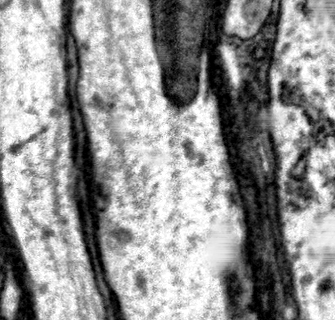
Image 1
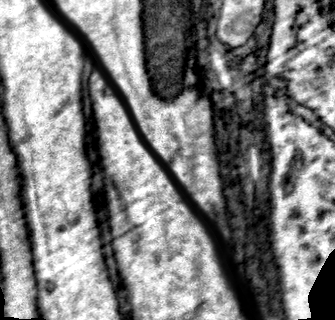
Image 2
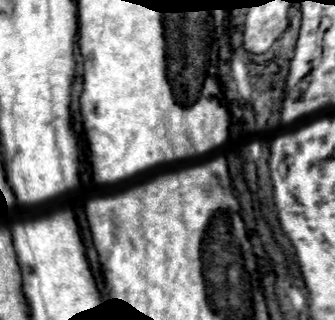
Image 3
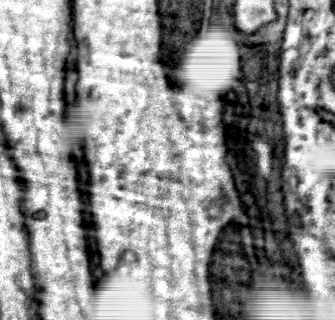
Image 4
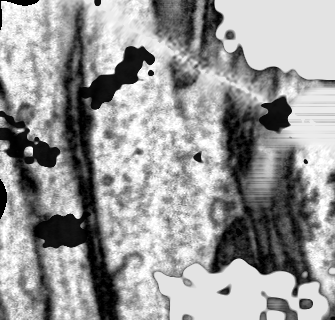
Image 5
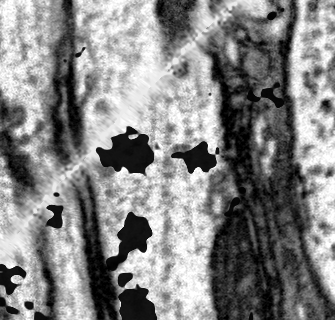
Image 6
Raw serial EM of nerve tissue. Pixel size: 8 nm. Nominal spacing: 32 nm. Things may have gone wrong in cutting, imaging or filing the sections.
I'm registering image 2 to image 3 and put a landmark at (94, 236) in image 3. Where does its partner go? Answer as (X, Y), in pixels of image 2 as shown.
(115, 251)

